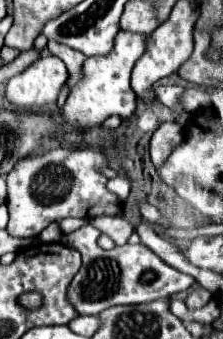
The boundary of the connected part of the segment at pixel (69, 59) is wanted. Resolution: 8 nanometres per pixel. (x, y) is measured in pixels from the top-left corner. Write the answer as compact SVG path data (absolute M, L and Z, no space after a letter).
M49 41L47 49L65 63L65 67L69 69L69 87L73 87L79 81L79 75L81 75L81 65L85 61L83 53L71 49L69 45L63 45L59 41Z

